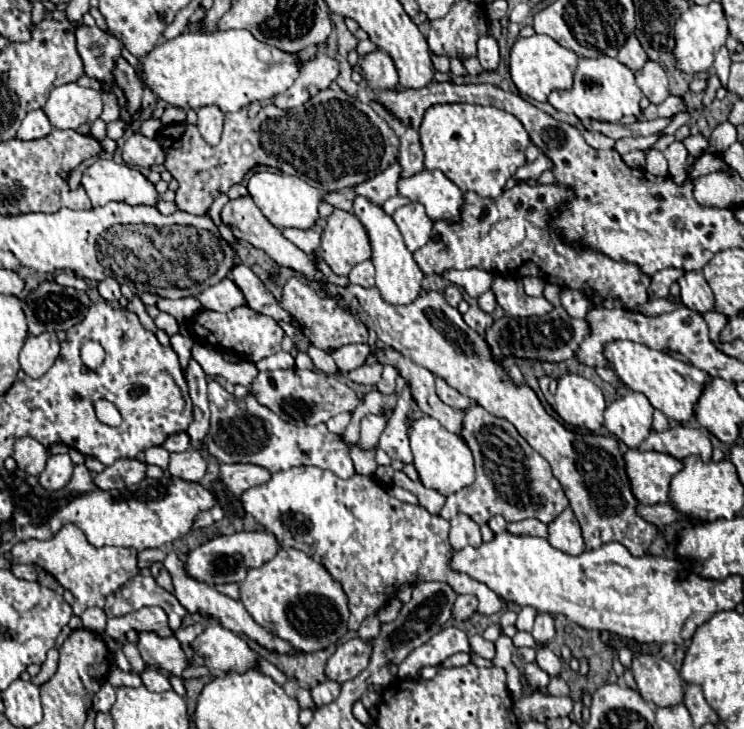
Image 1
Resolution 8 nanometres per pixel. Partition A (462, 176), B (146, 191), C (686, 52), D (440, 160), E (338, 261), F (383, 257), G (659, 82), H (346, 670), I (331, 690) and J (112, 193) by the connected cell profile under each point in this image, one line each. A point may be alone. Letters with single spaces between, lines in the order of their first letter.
A D
B J
C
E
F
G
H
I

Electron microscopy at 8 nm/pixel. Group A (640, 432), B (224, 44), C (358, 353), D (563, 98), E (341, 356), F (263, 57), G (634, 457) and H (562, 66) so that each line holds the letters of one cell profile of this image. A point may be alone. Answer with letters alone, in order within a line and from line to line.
A
B F
C E
D
G
H

